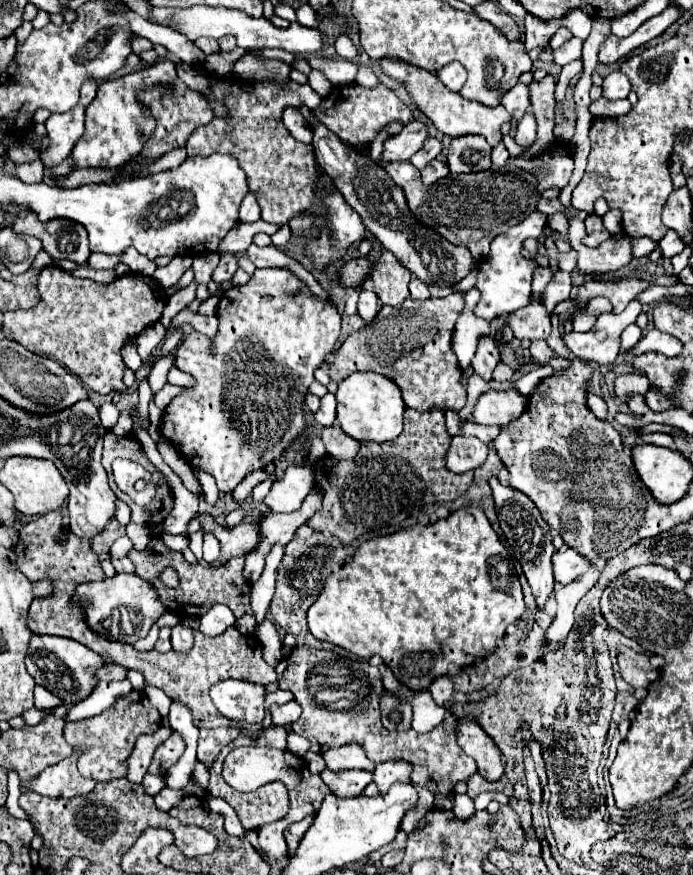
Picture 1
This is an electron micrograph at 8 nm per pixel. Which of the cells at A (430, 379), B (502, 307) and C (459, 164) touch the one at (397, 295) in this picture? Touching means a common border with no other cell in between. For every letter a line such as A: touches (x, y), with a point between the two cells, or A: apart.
A: touches (396, 305)
B: apart
C: apart

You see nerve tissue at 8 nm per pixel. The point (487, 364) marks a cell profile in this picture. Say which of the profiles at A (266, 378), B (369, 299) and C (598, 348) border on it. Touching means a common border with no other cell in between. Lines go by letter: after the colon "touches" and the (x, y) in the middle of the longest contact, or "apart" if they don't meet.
A: apart
B: apart
C: apart

